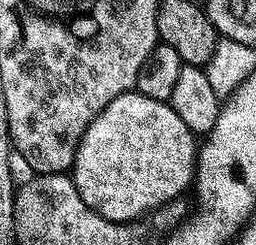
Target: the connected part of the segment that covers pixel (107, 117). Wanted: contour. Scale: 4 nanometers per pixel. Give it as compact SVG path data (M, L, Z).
M133 89L114 97L98 117L82 133L82 141L76 150L70 178L78 189L82 201L102 217L119 223L130 223L151 216L162 205L177 202L184 190L191 188L196 173L198 139L186 129L182 117L174 113L171 102L154 101L154 97L141 95Z

